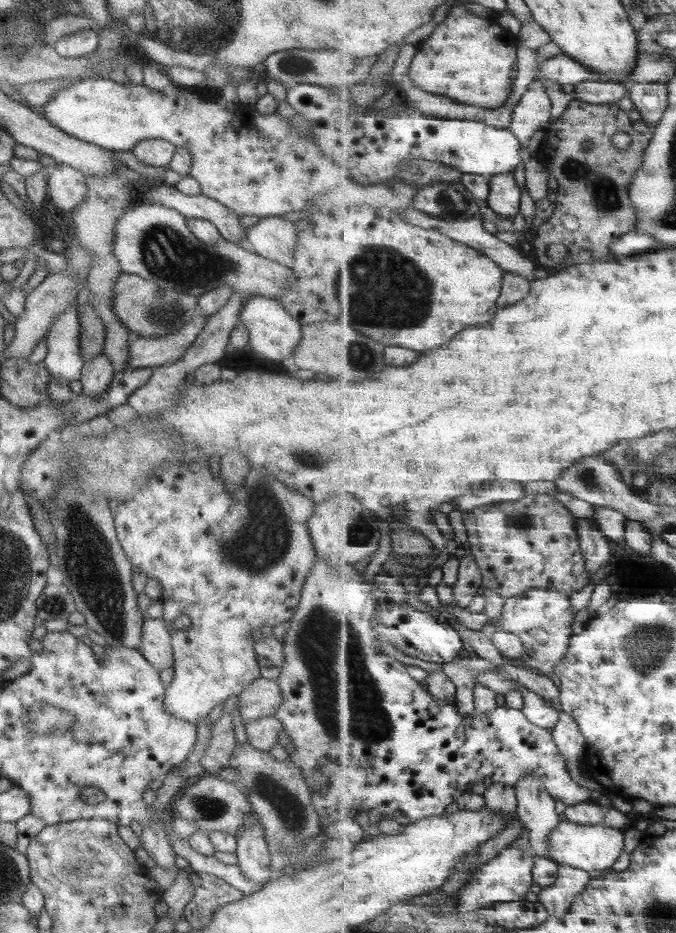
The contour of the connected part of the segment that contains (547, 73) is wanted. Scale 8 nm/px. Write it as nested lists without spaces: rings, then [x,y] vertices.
[[[563,52],[551,59],[543,59],[535,74],[535,80],[577,85],[585,80],[601,80],[601,78],[585,64]]]

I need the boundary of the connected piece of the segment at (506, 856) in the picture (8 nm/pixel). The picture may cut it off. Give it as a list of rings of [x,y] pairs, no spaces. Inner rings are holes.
[[[508,846],[494,859],[476,870],[459,894],[459,908],[462,912],[476,912],[482,908],[492,908],[496,903],[520,902],[534,886],[536,854]]]

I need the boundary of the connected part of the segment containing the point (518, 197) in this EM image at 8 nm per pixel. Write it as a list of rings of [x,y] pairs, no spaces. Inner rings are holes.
[[[500,174],[491,178],[492,192],[488,201],[488,209],[493,209],[503,219],[520,214],[523,190],[518,184],[515,174]]]

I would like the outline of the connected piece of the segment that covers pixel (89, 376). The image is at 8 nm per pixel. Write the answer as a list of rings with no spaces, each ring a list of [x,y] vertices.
[[[104,351],[93,359],[85,361],[80,379],[83,393],[90,395],[95,401],[101,401],[112,382],[114,372],[114,365]]]

